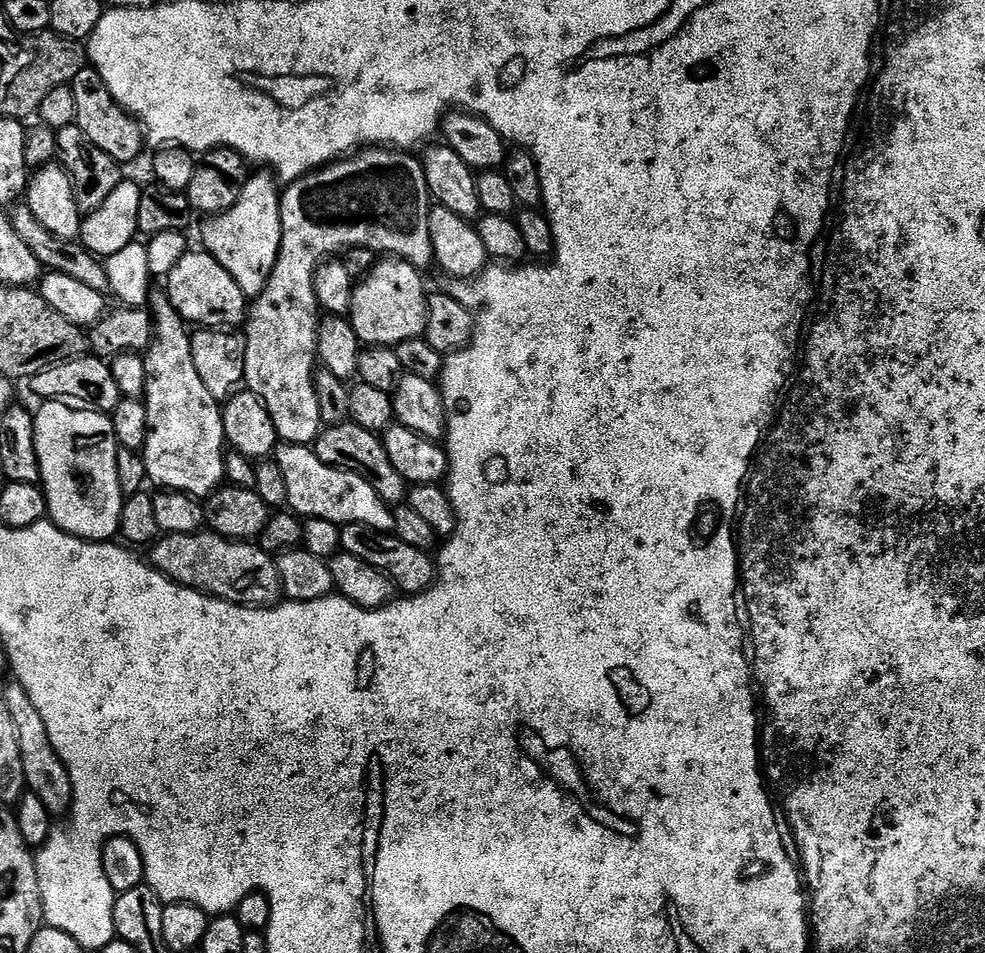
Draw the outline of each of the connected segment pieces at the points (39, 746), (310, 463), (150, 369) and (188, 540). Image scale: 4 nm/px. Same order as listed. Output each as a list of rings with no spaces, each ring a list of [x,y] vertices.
[[[9,682],[2,692],[2,698],[10,710],[10,718],[18,734],[18,747],[22,750],[22,770],[27,791],[42,798],[46,810],[50,810],[54,818],[60,818],[63,812],[65,815],[72,807],[72,783],[62,758],[58,758],[58,750],[54,750],[54,742],[50,742],[50,734],[46,734],[46,722],[42,722],[42,714],[38,714],[34,702],[30,702],[30,694],[26,694],[22,685]]]
[[[281,443],[274,453],[274,463],[281,468],[282,478],[286,480],[287,507],[297,516],[325,519],[339,526],[370,526],[377,534],[393,531],[393,509],[380,497],[378,490],[366,482],[366,478],[322,462],[315,450],[302,444]]]
[[[167,291],[151,293],[150,311],[152,313],[152,330],[154,339],[147,352],[143,353],[146,366],[146,386],[142,397],[146,406],[148,433],[142,449],[144,472],[160,490],[185,492],[187,496],[207,498],[225,483],[224,458],[226,441],[224,439],[224,413],[221,405],[206,390],[198,370],[194,366],[192,337],[189,325],[174,310]]]
[[[201,530],[194,534],[164,534],[151,545],[150,563],[163,576],[169,576],[177,584],[185,588],[193,588],[219,600],[228,600],[231,604],[246,604],[249,606],[271,606],[281,603],[284,587],[278,574],[276,560],[269,553],[263,552],[255,543],[228,540],[225,536],[211,530]]]

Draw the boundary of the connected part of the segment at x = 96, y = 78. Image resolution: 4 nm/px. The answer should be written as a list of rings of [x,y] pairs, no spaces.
[[[86,66],[73,78],[70,85],[74,94],[74,110],[76,111],[75,124],[80,127],[82,134],[98,146],[110,158],[114,158],[117,164],[127,166],[131,160],[136,160],[140,156],[140,151],[146,148],[146,137],[144,129],[140,127],[140,121],[126,111],[117,103],[116,99],[106,90],[106,82],[96,73],[96,69]]]

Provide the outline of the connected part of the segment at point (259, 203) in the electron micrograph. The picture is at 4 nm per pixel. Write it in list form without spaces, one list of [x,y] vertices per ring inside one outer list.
[[[264,170],[257,172],[260,172],[257,176],[256,173],[249,175],[238,202],[230,206],[230,210],[219,212],[217,216],[203,221],[203,251],[209,252],[224,267],[248,298],[255,298],[262,294],[274,270],[274,262],[278,258],[282,238],[280,221],[282,192],[279,187],[276,189],[277,177]]]

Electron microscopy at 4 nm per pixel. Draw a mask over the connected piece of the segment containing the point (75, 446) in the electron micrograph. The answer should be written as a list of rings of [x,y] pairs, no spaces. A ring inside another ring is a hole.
[[[46,400],[39,406],[41,408],[35,409],[34,412],[34,442],[38,450],[38,462],[40,463],[40,484],[44,489],[44,497],[48,503],[47,519],[59,526],[64,532],[69,532],[72,536],[77,536],[83,540],[91,540],[93,542],[111,541],[119,533],[120,515],[122,514],[122,506],[126,499],[126,492],[120,489],[120,460],[116,457],[118,445],[111,415],[83,406],[73,406],[71,403],[63,400]]]

